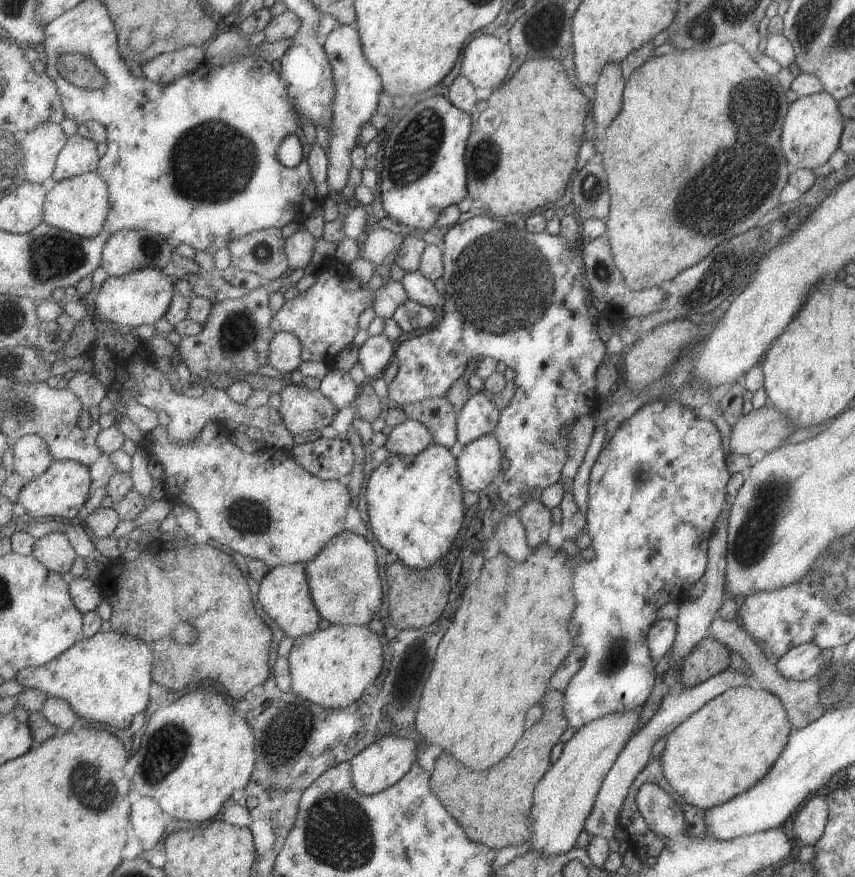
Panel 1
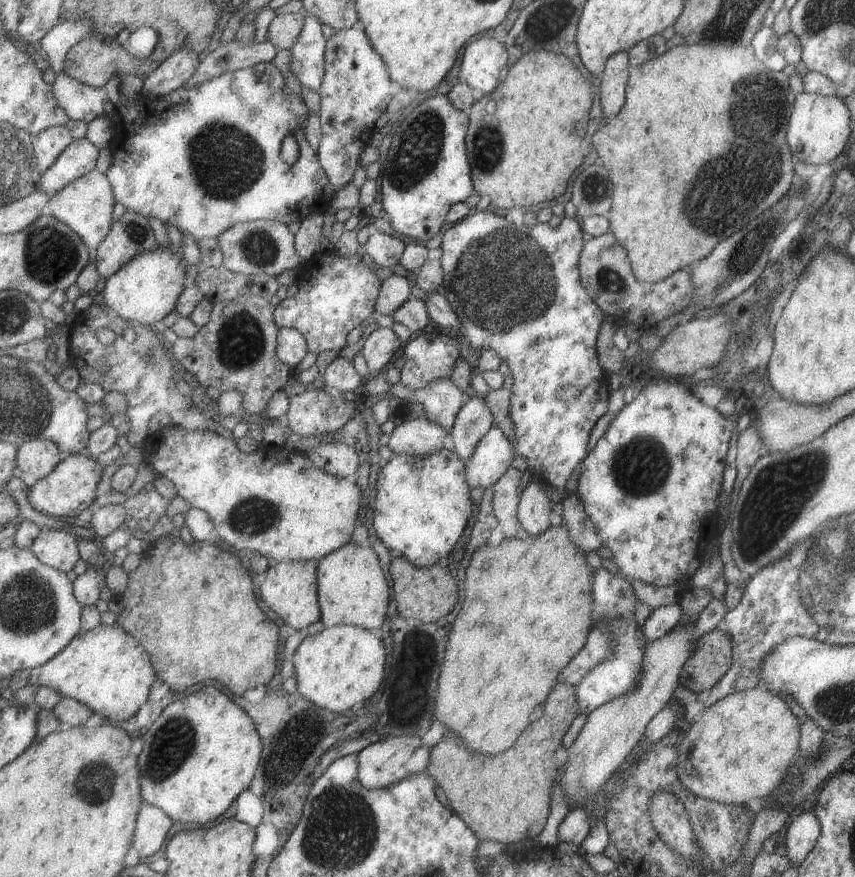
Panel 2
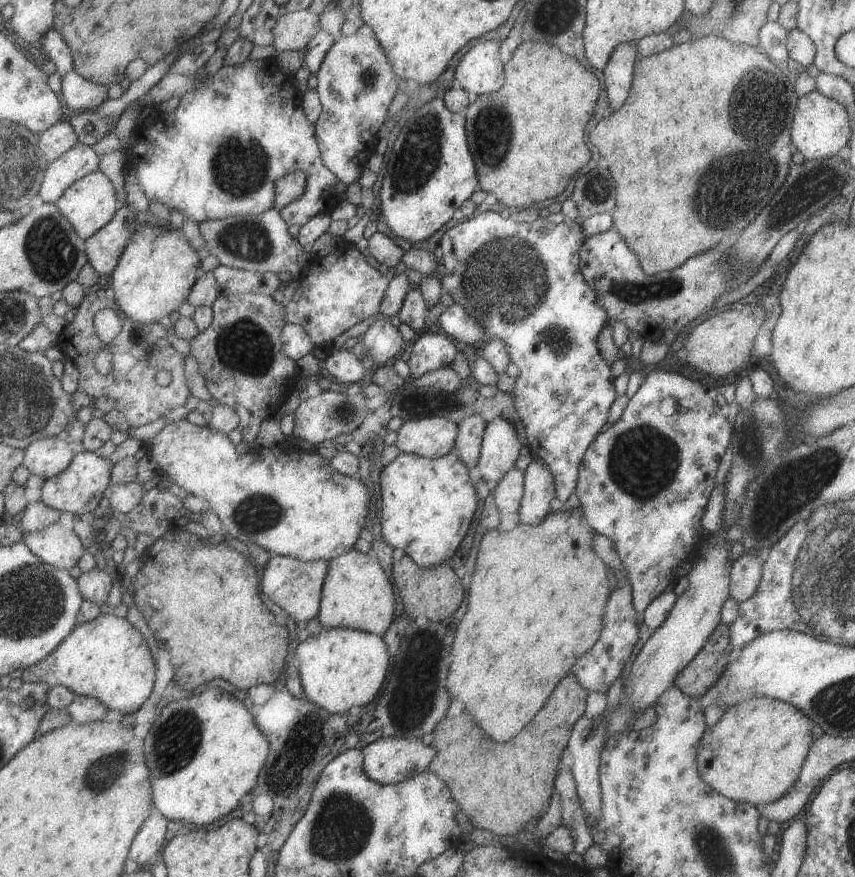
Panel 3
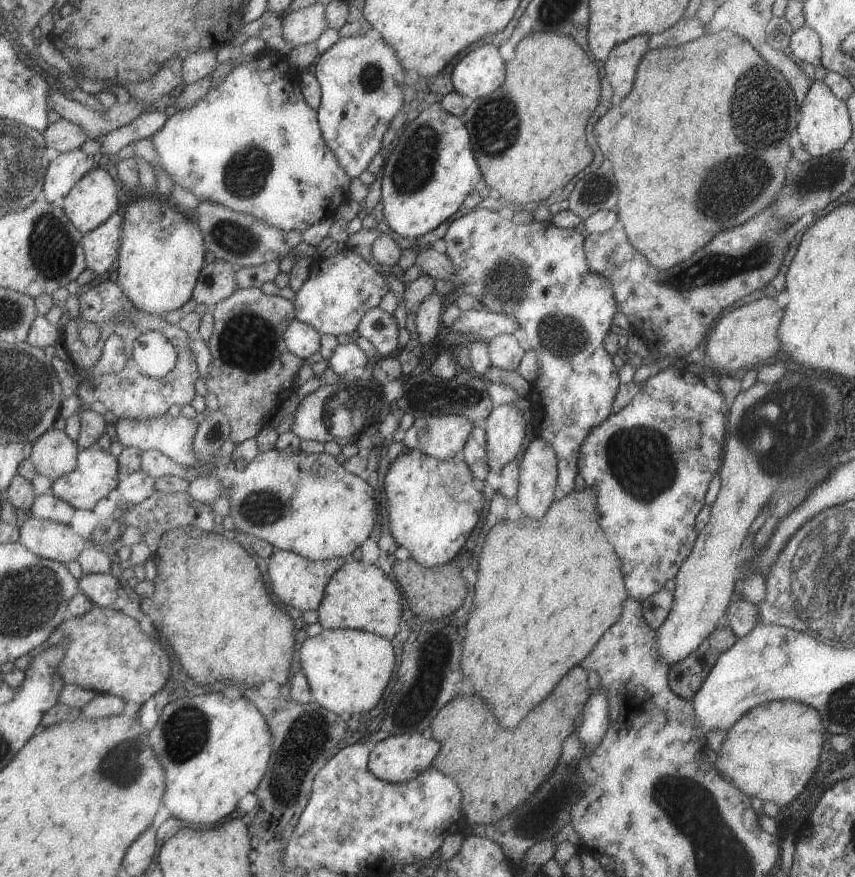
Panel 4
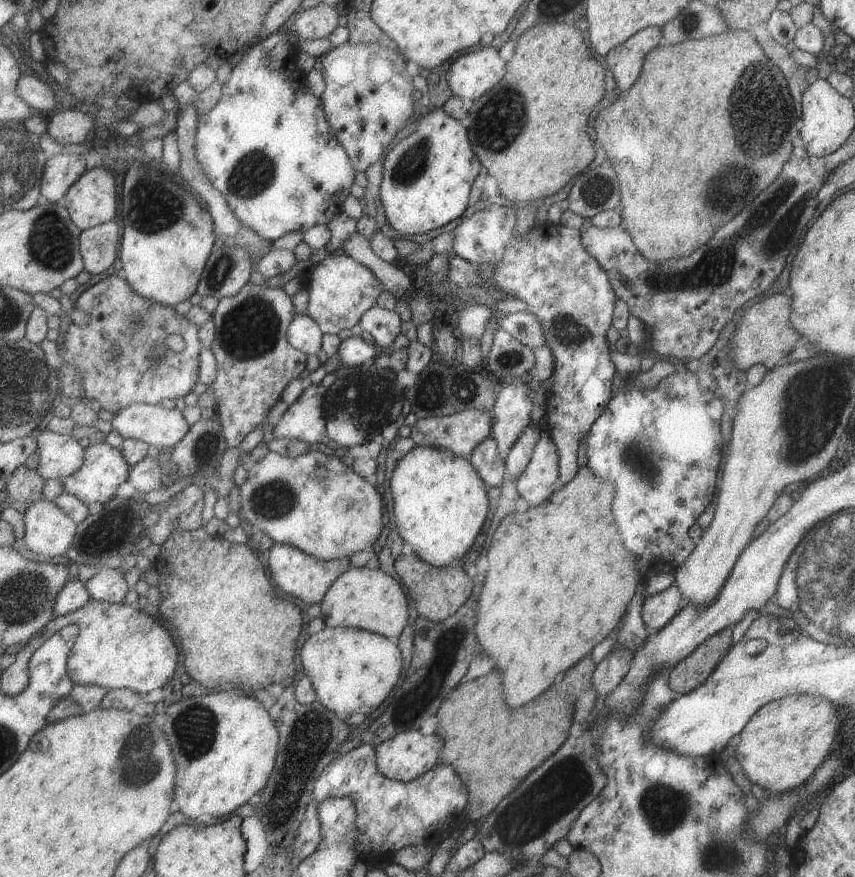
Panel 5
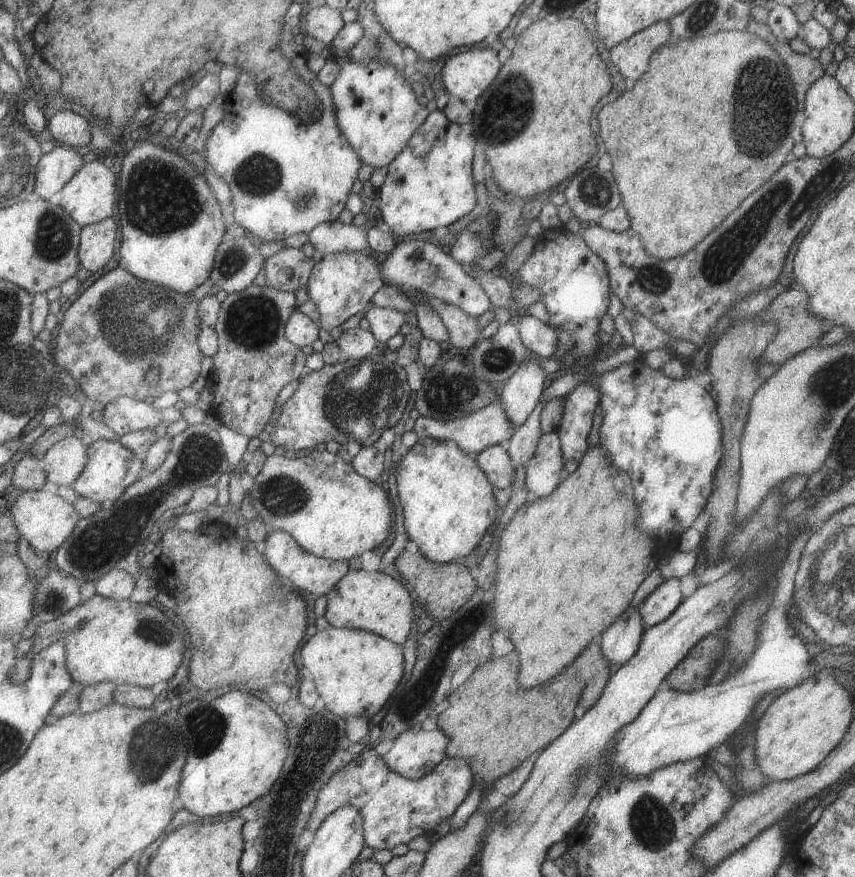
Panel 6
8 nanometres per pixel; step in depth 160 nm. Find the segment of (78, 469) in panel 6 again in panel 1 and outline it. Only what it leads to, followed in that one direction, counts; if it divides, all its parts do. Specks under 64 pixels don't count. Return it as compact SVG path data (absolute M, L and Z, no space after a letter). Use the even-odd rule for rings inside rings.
M26 435L13 442L11 452L14 456L13 472L29 482L45 474L56 459L48 443L38 435Z

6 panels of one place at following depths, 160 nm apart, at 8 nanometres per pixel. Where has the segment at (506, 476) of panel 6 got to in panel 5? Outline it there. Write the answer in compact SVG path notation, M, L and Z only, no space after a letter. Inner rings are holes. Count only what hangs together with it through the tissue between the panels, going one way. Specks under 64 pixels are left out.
M495 437L485 439L474 451L470 461L488 487L501 488L504 483L506 459L500 453Z

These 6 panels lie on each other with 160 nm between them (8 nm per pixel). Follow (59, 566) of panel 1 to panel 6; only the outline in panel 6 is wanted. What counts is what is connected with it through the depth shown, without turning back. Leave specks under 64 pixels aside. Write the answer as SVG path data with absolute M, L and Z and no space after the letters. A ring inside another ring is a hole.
M45 490L23 491L12 504L10 510L18 526L20 536L29 542L29 546L45 556L57 550L77 528L82 516L72 502Z

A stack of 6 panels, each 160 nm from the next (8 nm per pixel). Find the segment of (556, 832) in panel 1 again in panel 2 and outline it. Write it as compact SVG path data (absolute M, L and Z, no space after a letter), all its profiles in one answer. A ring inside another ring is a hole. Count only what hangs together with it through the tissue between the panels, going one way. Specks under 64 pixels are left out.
M679 620L667 634L648 641L644 646L642 669L636 688L604 702L587 714L586 723L569 749L567 761L558 771L557 781L565 785L572 807L582 806L587 797L599 795L611 774L629 758L633 748L640 742L649 719L673 698L681 667L695 649L694 624L688 625Z

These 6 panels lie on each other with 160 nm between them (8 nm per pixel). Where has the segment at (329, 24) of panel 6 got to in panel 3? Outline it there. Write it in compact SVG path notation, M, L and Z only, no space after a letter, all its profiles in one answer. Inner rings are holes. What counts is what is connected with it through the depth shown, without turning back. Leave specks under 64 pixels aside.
M309 7L290 13L284 12L274 30L273 46L278 52L305 49L320 30L321 18L309 10Z

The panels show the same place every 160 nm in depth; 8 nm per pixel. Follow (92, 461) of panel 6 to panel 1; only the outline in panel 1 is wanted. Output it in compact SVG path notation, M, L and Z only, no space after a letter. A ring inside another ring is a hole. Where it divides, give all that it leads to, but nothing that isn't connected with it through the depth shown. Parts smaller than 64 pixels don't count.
M56 461L45 474L35 480L27 482L25 488L19 494L18 512L21 518L32 521L34 518L51 518L59 516L73 520L77 518L79 512L84 511L84 506L89 500L89 492L93 482L91 482L91 472L85 464L75 461Z

